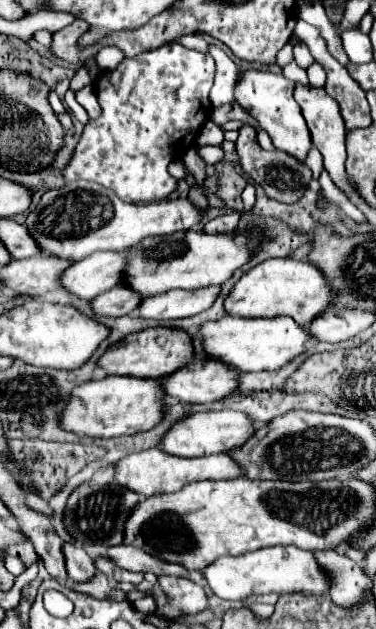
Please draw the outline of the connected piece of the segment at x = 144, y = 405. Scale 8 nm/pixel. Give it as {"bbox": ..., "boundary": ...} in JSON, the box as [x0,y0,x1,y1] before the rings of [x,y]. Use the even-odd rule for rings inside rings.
{"bbox":[58,377,164,439],"boundary":[[[104,377],[98,381],[88,381],[72,389],[70,399],[58,415],[58,425],[64,431],[86,437],[110,439],[120,435],[134,435],[152,429],[162,419],[164,405],[160,397],[164,397],[160,381],[136,377]]]}

